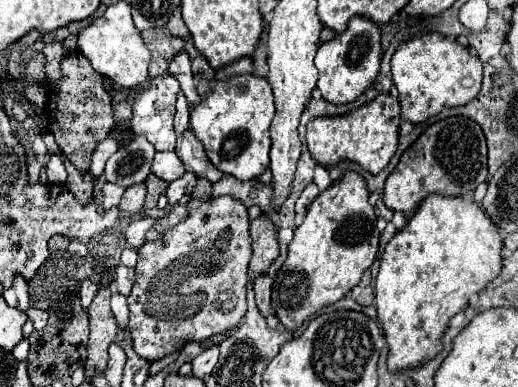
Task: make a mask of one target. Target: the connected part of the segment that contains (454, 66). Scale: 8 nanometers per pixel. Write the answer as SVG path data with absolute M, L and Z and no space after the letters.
M429 32L409 42L399 44L391 58L393 82L399 90L401 118L417 124L427 120L433 114L439 114L443 108L461 106L473 100L481 90L481 60L461 46L455 38Z

